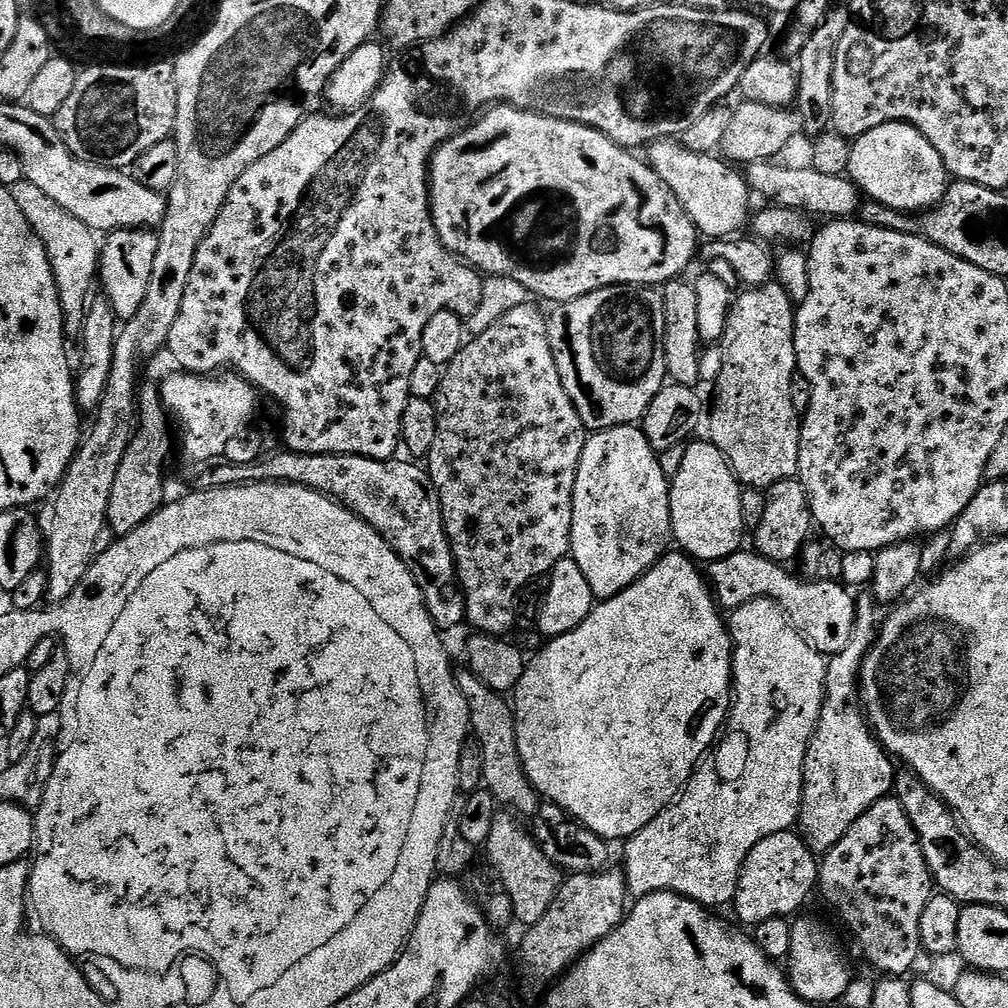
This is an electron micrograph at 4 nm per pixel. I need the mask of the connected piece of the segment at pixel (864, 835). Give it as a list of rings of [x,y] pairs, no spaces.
[[[889,794],[874,802],[850,830],[819,861],[818,896],[836,911],[836,916],[865,944],[864,956],[888,978],[900,978],[922,956],[918,922],[934,894],[934,881],[926,866],[922,846],[902,802]]]

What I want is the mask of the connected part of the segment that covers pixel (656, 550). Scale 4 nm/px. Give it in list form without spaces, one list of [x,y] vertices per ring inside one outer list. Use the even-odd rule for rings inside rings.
[[[635,424],[618,426],[610,430],[593,432],[588,437],[586,446],[582,450],[582,458],[578,462],[578,478],[574,482],[574,502],[572,503],[572,547],[570,549],[570,559],[578,562],[578,566],[585,576],[586,582],[590,582],[590,590],[597,601],[609,600],[614,598],[622,590],[630,587],[635,580],[645,576],[655,564],[660,561],[669,551],[670,541],[673,539],[672,519],[670,518],[670,494],[668,493],[670,480],[659,466],[659,455],[656,450],[652,449],[650,442],[647,441],[647,431],[643,427]]]

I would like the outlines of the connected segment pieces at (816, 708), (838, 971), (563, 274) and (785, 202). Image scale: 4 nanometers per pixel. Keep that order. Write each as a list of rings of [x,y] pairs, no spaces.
[[[755,600],[746,602],[742,607],[735,609],[727,621],[728,631],[732,634],[732,687],[734,699],[728,713],[726,727],[719,737],[718,743],[711,749],[709,755],[700,761],[692,779],[684,785],[684,791],[676,797],[665,812],[658,814],[650,826],[638,830],[638,834],[629,836],[624,848],[624,865],[622,871],[624,880],[628,883],[629,897],[639,898],[651,892],[677,892],[679,896],[688,896],[694,902],[703,904],[709,910],[716,910],[719,904],[731,905],[736,898],[736,887],[740,877],[740,868],[746,862],[750,850],[762,842],[762,838],[770,838],[770,834],[787,832],[799,821],[800,799],[804,793],[804,759],[806,750],[810,746],[810,738],[818,726],[818,718],[824,701],[824,683],[828,669],[825,657],[809,646],[796,632],[796,628],[788,621],[783,610],[773,600]]]
[[[799,920],[792,924],[790,954],[786,961],[786,975],[792,991],[797,992],[810,1006],[832,1004],[835,1000],[837,1003],[852,985],[854,973],[848,969],[848,960],[844,957],[839,942],[828,933],[828,928],[822,921]]]
[[[511,103],[495,105],[483,113],[464,131],[440,145],[440,149],[432,156],[430,179],[428,181],[428,198],[432,202],[432,221],[438,230],[438,238],[447,246],[453,256],[463,258],[473,268],[490,276],[514,278],[526,286],[533,297],[541,296],[544,300],[552,300],[553,305],[569,304],[572,300],[582,298],[594,290],[615,288],[617,286],[663,286],[669,280],[685,275],[688,263],[698,256],[698,233],[696,223],[686,214],[686,210],[678,202],[678,198],[666,186],[662,178],[653,170],[651,164],[640,160],[639,155],[629,149],[615,144],[609,136],[594,130],[585,124],[578,124],[550,118],[540,112],[529,112],[527,108],[514,108]]]
[[[772,160],[754,161],[746,168],[749,189],[755,195],[757,192],[758,195],[765,196],[769,205],[777,208],[793,208],[813,217],[852,218],[857,215],[862,203],[862,193],[847,175],[818,174],[818,170],[814,170],[811,166],[791,168],[788,164],[778,163],[780,162]]]

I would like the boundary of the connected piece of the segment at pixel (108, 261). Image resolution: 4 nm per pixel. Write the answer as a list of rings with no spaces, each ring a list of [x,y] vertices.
[[[123,228],[111,233],[103,241],[100,252],[99,283],[103,295],[108,297],[117,321],[125,322],[138,314],[146,298],[147,286],[153,273],[154,256],[158,251],[159,238],[155,231],[146,228]]]

